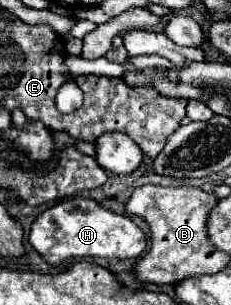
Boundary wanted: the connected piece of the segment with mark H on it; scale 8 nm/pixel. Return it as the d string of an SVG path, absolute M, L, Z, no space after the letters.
M91 198L63 200L37 216L31 226L29 244L51 264L81 260L85 256L99 258L135 258L145 250L145 234L131 222L129 216L119 216Z

